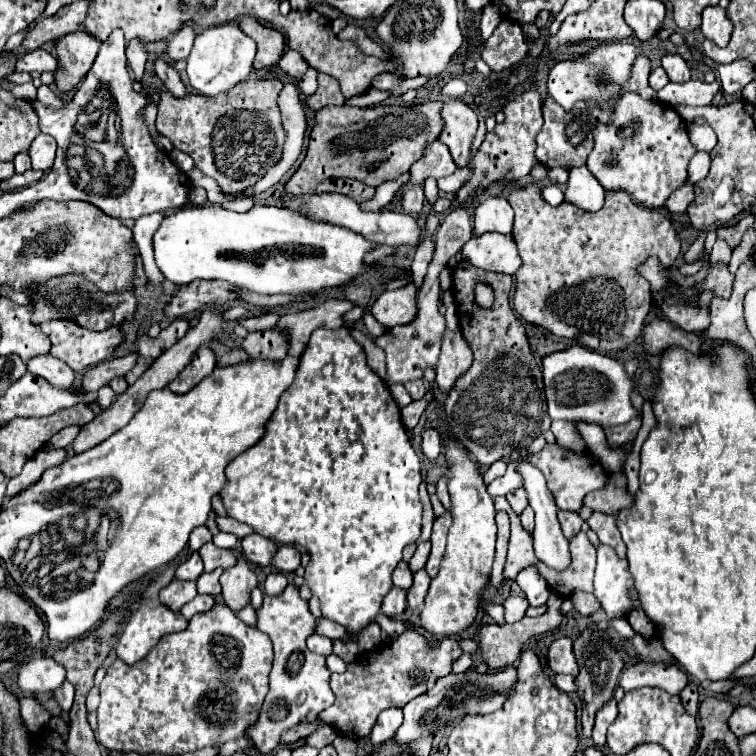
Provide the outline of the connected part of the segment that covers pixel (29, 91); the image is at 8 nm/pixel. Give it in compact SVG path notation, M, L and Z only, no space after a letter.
M5 80L7 82L7 86L9 86L9 90L11 90L11 94L15 96L15 98L21 98L21 100L33 100L35 96L37 96L37 88L29 82L29 84L21 84L21 86L17 86L17 84L13 84L13 82L9 82L9 80Z

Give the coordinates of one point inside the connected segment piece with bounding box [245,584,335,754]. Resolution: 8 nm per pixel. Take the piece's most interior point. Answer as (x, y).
(299, 689)

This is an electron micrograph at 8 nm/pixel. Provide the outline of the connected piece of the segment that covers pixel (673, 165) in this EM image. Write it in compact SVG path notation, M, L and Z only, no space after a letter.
M623 92L611 110L611 120L597 124L595 148L587 158L589 172L605 190L625 190L647 208L661 208L669 194L687 180L687 164L697 152L681 116L663 102L647 102L637 92Z

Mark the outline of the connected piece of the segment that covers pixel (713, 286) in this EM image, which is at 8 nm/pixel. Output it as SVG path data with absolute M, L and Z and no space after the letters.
M703 250L699 254L699 258L705 258L703 268L693 274L693 276L683 276L679 272L677 266L669 266L665 268L657 256L651 256L649 260L645 260L639 268L637 274L643 276L649 284L651 284L651 298L653 304L657 306L657 310L673 324L677 324L681 330L685 332L703 332L709 328L709 304L699 306L699 296L703 292L711 292L713 298L729 298L733 292L733 274L729 272L727 264L715 264L711 266L707 252Z

